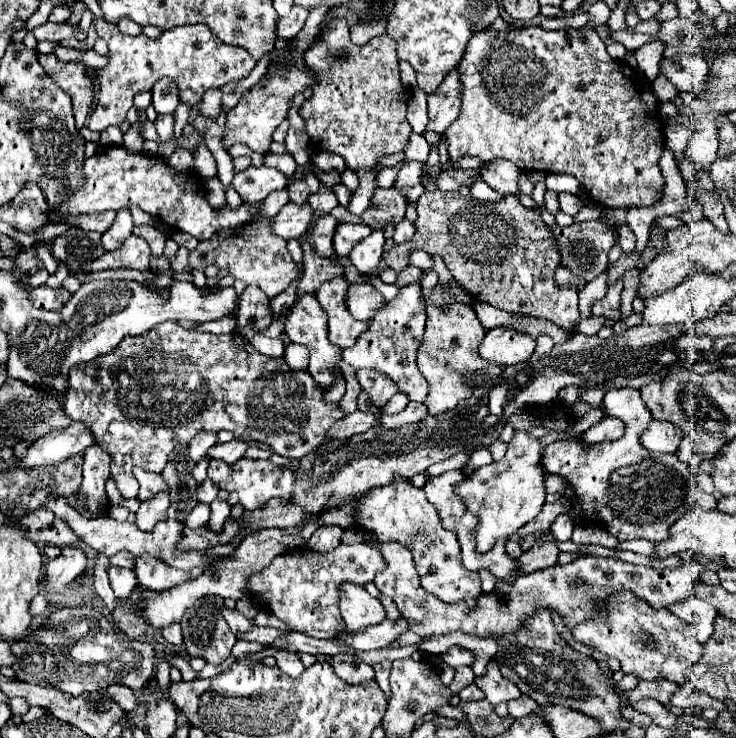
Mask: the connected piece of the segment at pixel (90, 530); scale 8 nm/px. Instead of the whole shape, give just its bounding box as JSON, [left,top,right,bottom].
[48,498,216,570]

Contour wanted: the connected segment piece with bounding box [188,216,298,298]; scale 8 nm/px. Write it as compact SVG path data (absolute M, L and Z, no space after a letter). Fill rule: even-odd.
M260 216L246 226L218 230L208 240L198 242L198 246L190 252L188 256L190 270L206 270L206 266L216 266L218 270L228 268L230 276L246 284L258 286L268 298L278 296L294 280L298 268L290 258L290 252L286 246L288 240L278 238L276 234L270 234L270 222L272 222L270 216Z

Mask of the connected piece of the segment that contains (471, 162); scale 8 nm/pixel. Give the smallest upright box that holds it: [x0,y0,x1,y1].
[450,158,484,170]

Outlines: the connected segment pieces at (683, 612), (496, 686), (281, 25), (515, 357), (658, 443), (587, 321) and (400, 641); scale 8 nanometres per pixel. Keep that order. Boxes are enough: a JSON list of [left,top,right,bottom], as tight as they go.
[[670,596,718,644],[476,662,522,706],[276,6,306,38],[478,328,536,366],[640,420,682,452],[576,316,606,336],[390,631,424,648]]

